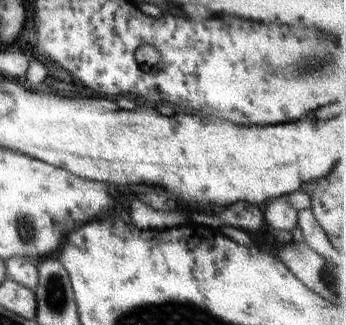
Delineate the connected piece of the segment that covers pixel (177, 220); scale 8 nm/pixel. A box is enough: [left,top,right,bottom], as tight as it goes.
[129,196,187,230]

